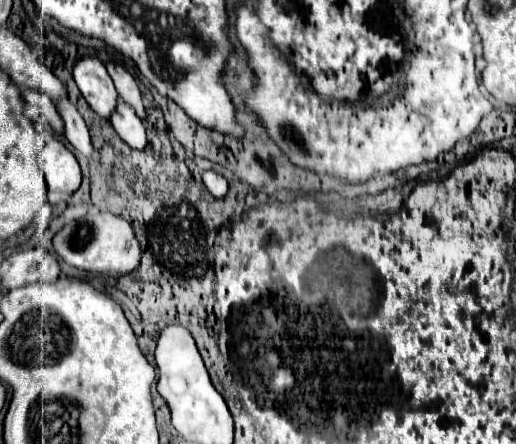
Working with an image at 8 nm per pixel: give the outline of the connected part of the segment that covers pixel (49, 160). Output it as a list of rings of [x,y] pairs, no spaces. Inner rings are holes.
[[[49,139],[39,153],[39,169],[45,173],[51,193],[71,195],[81,185],[81,169],[75,155],[57,139]]]

